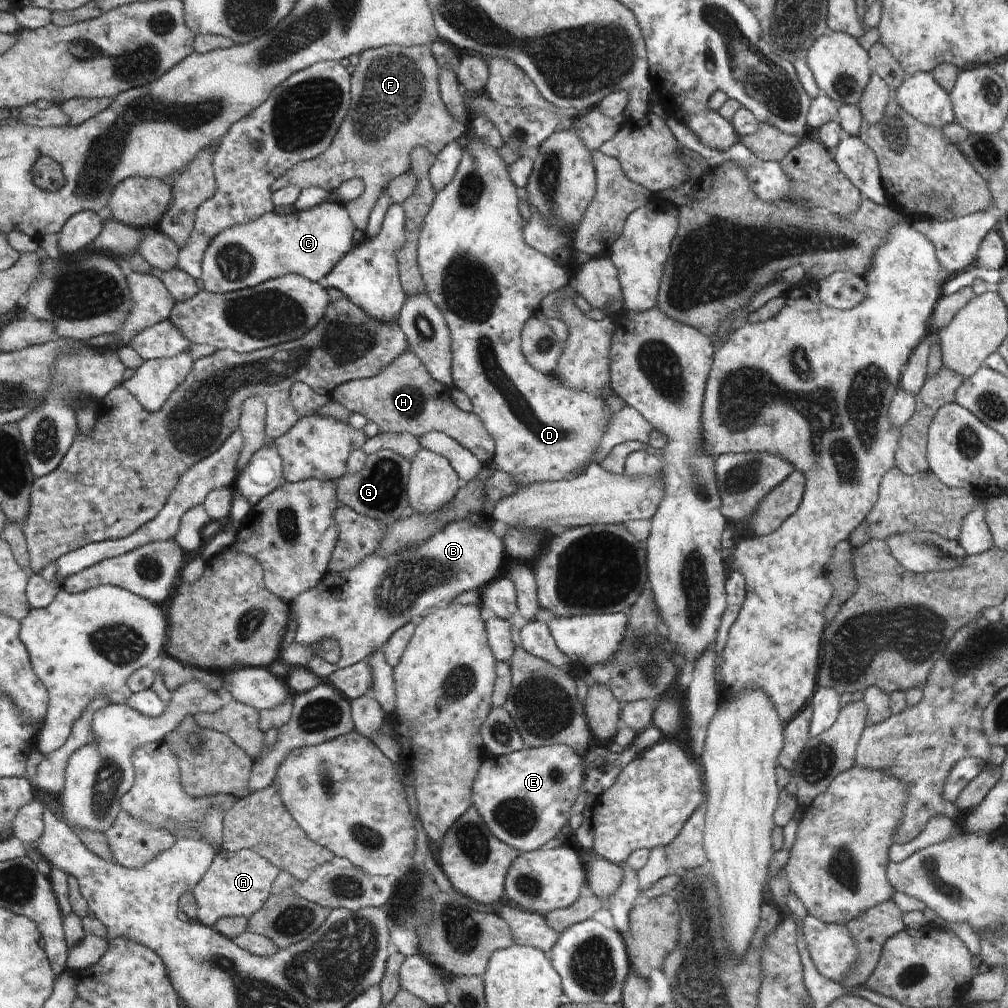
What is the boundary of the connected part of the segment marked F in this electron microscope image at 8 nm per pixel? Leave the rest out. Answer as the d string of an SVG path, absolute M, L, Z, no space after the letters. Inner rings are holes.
M386 45L376 50L366 50L359 54L358 66L351 74L351 104L348 114L341 122L331 145L318 156L302 161L291 168L284 176L276 179L270 187L271 192L295 185L300 190L315 186L328 192L350 179L362 179L365 191L360 198L344 204L356 231L364 235L368 217L376 204L377 198L383 194L391 179L405 173L409 168L409 154L416 147L427 148L437 155L446 145L454 142L464 134L469 127L456 122L446 110L446 105L439 89L439 72L441 71L429 45L405 47L402 45Z

